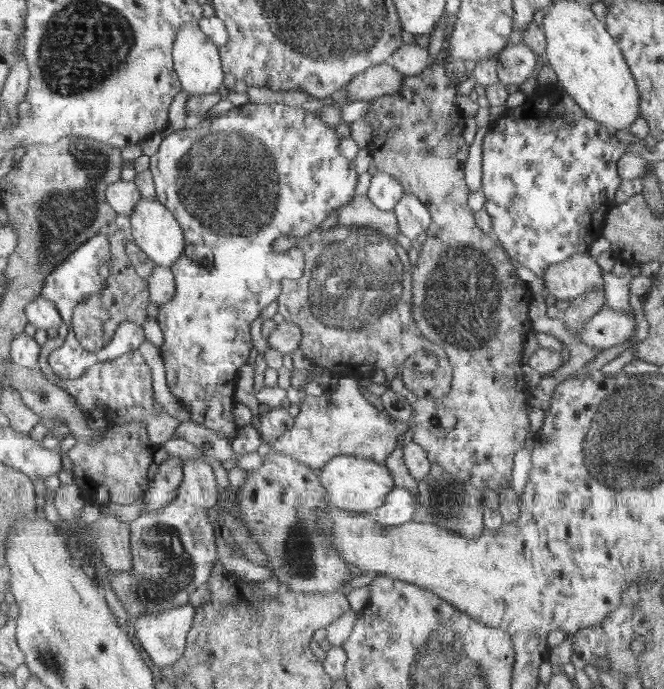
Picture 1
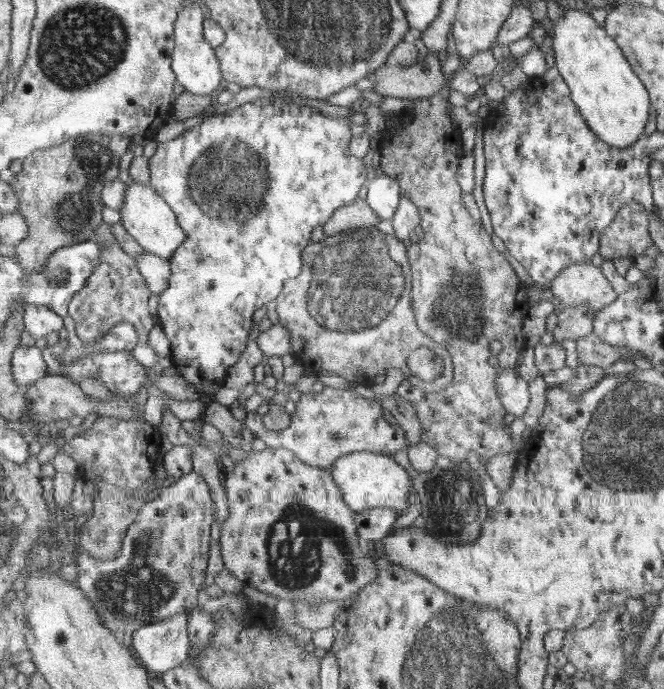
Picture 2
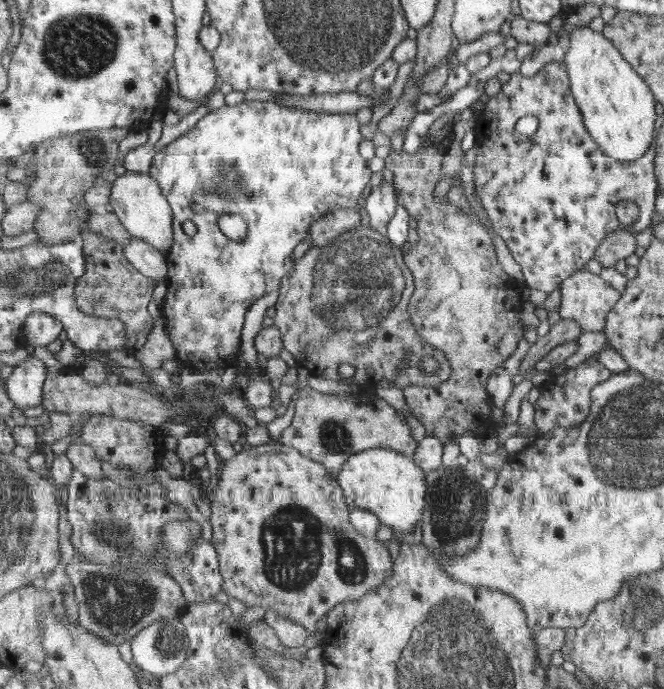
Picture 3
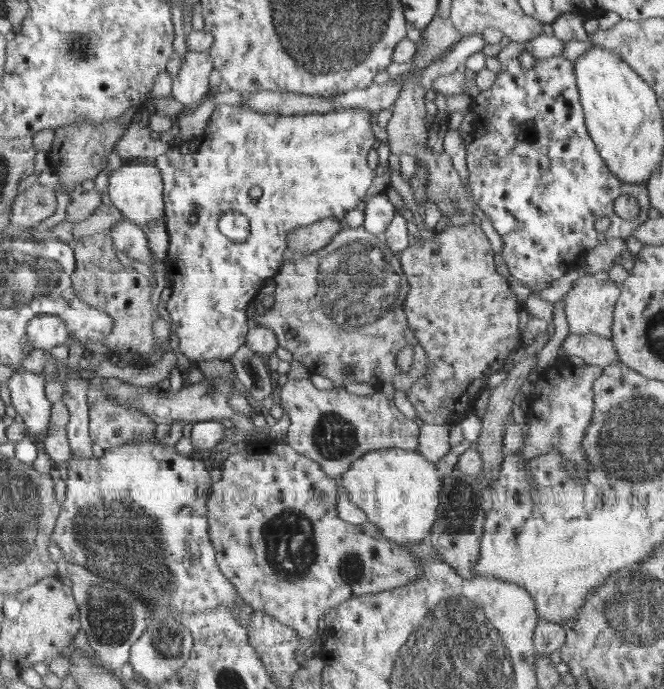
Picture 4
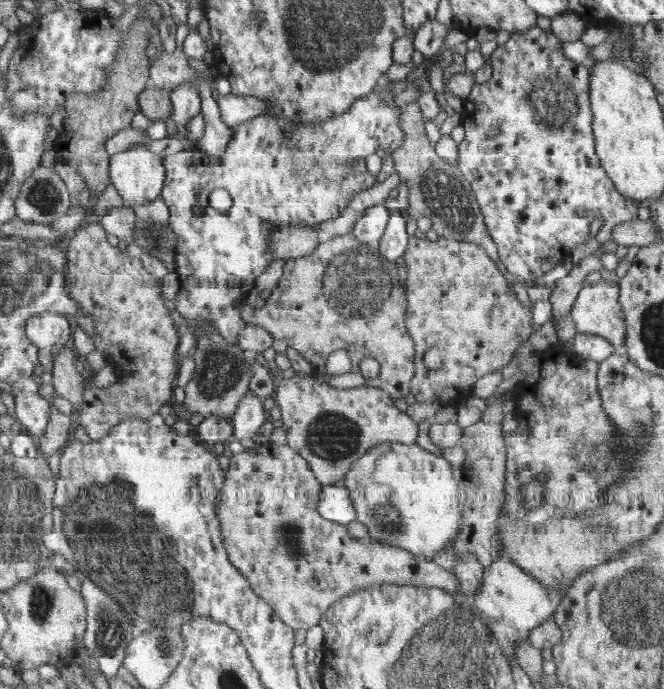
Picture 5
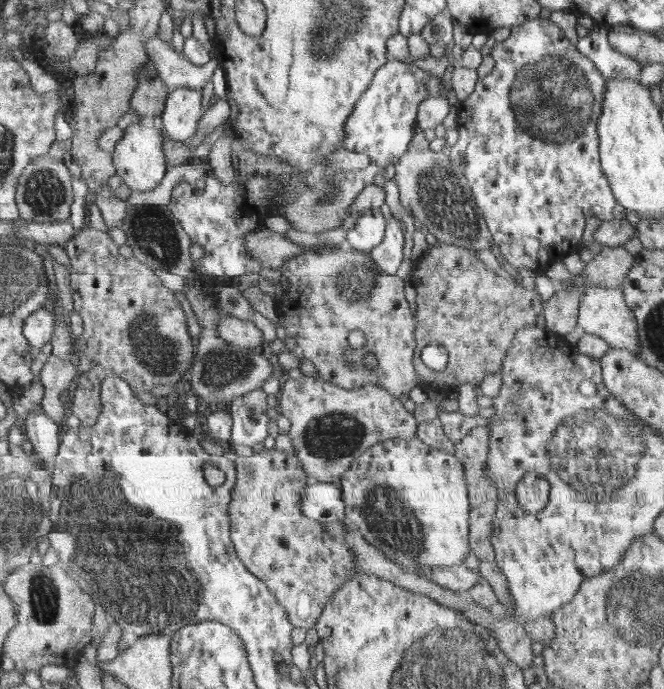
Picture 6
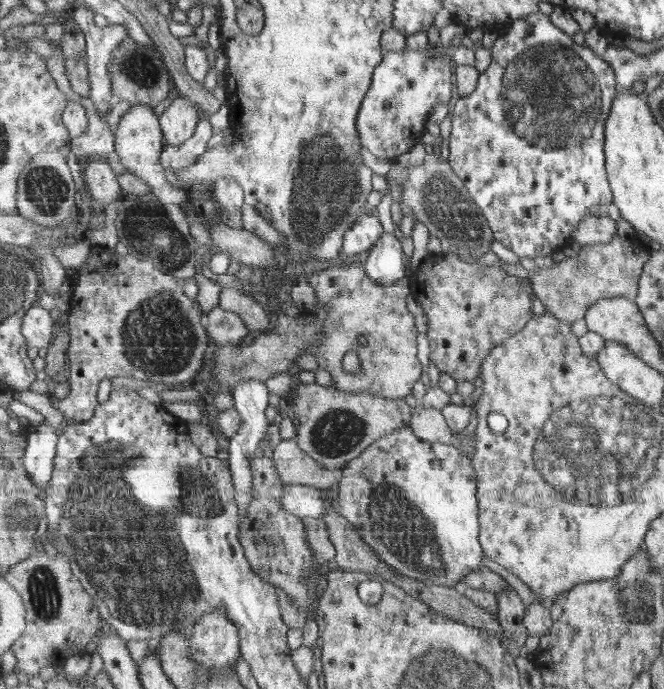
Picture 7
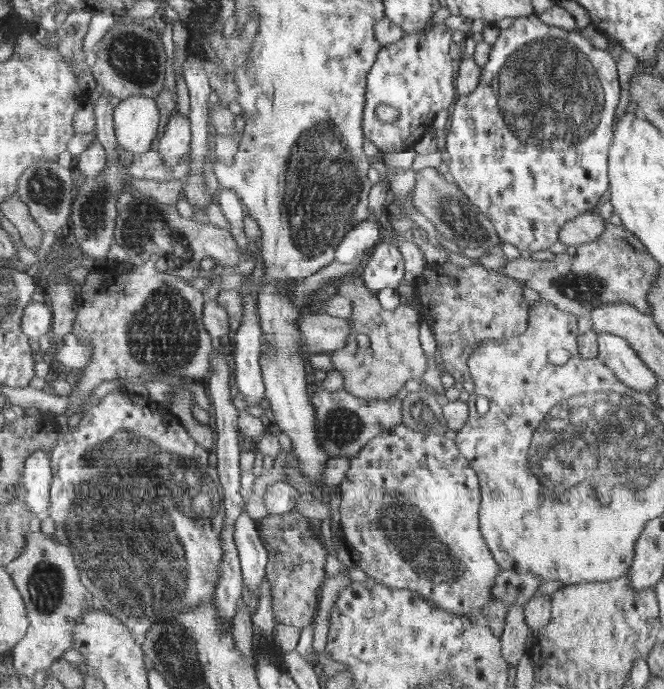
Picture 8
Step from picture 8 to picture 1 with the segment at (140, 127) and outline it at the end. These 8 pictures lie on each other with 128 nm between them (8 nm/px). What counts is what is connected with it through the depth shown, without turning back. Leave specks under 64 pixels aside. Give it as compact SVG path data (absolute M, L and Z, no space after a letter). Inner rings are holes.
M143 197L135 206L130 223L130 240L134 240L159 266L172 267L187 248L188 242L180 222L172 214L172 210L158 199Z

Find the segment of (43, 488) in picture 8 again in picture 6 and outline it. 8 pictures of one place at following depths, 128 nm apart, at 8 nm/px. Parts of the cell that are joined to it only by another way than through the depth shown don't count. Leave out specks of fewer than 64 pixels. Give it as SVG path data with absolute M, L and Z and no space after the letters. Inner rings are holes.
M28 410L23 429L28 437L28 451L37 458L52 462L60 453L62 429L46 412Z

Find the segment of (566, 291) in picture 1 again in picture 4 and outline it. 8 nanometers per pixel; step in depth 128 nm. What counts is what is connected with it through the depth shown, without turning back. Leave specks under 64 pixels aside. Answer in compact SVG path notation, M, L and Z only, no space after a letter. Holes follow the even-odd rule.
M594 275L579 277L563 298L571 332L580 335L603 335L611 338L613 312L615 312L615 304L619 300L619 294L621 294L621 286L615 282L597 280Z

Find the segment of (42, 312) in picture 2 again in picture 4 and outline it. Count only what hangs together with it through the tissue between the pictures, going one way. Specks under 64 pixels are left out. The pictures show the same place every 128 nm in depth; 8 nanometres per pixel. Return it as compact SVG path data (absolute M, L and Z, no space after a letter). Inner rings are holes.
M37 315L29 322L29 338L35 348L49 351L59 344L66 344L71 336L67 323L55 315Z

